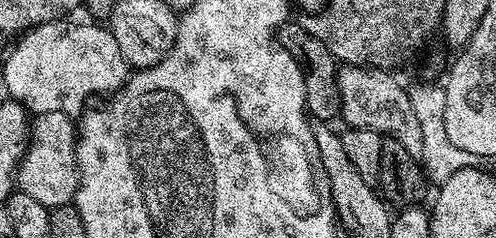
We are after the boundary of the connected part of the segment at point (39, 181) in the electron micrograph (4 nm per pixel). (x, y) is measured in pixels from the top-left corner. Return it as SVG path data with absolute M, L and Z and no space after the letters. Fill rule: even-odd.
M41 112L34 117L27 152L19 163L18 191L29 194L46 208L60 208L72 203L79 189L79 159L77 158L77 124L63 112Z

